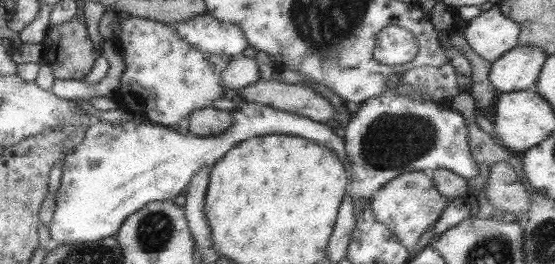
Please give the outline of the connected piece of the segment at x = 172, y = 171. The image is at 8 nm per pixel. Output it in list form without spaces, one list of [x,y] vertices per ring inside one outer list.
[[[235,99],[236,105],[230,114],[235,118],[231,129],[220,136],[198,136],[188,133],[180,134],[175,128],[154,124],[145,121],[136,123],[122,118],[118,121],[108,122],[98,120],[94,116],[87,118],[87,134],[64,158],[61,166],[61,186],[56,193],[57,209],[54,218],[49,224],[49,234],[52,244],[80,244],[104,240],[117,235],[123,227],[124,221],[135,212],[142,210],[148,203],[174,199],[184,194],[193,176],[202,167],[214,166],[224,158],[239,142],[254,138],[255,136],[288,135],[300,136],[318,143],[324,148],[333,150],[347,170],[351,170],[352,161],[348,158],[345,139],[342,133],[318,123],[308,117],[302,117],[287,110],[272,108],[261,102],[249,102]]]

